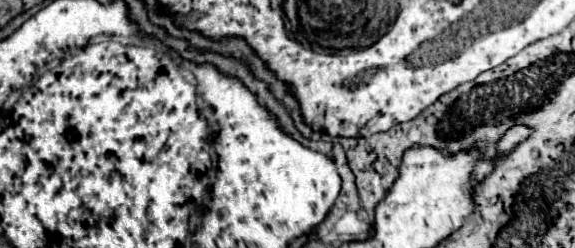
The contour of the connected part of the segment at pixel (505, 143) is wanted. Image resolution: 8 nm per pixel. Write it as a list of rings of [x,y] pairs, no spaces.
[[[523,125],[511,127],[511,129],[503,135],[503,139],[497,143],[497,151],[499,151],[501,155],[507,155],[517,143],[521,143],[523,139],[527,139],[529,133],[531,133],[531,129],[529,129],[529,127],[523,127]]]

